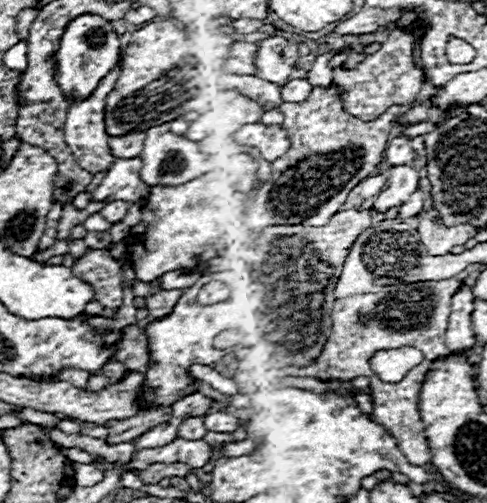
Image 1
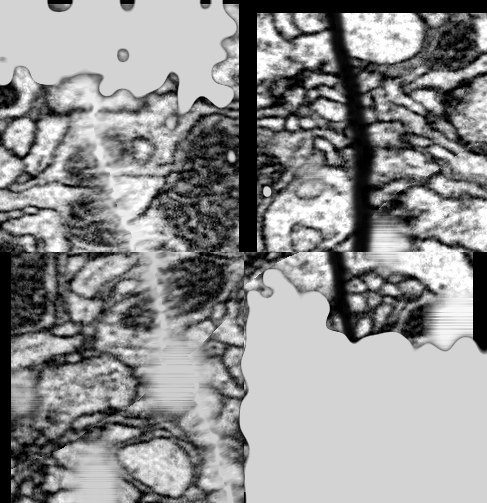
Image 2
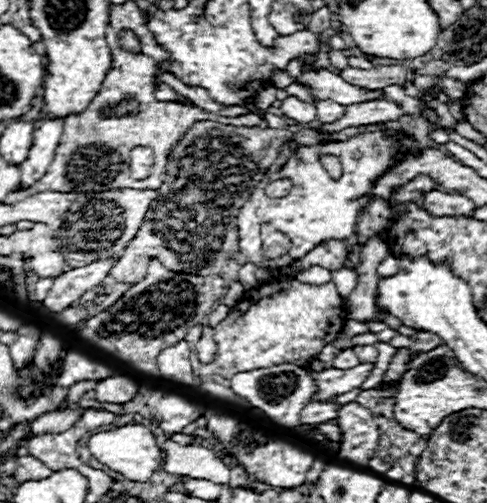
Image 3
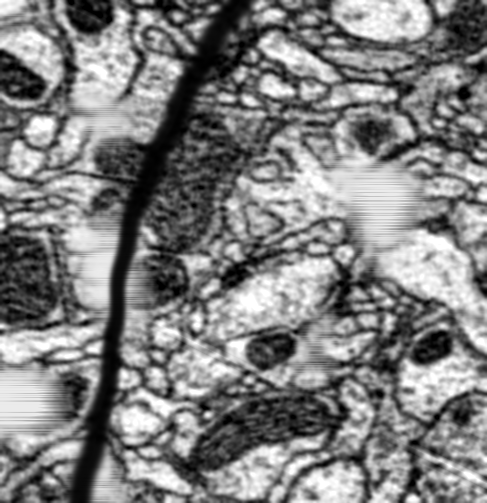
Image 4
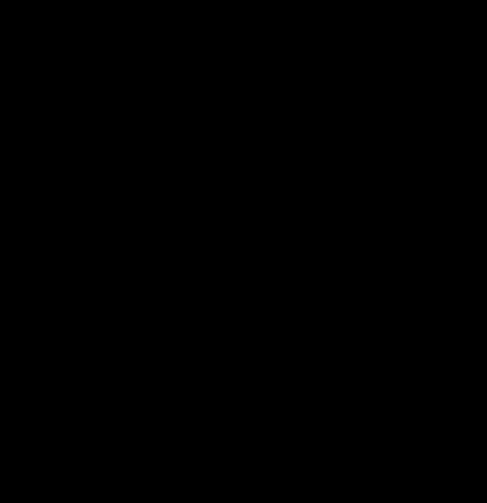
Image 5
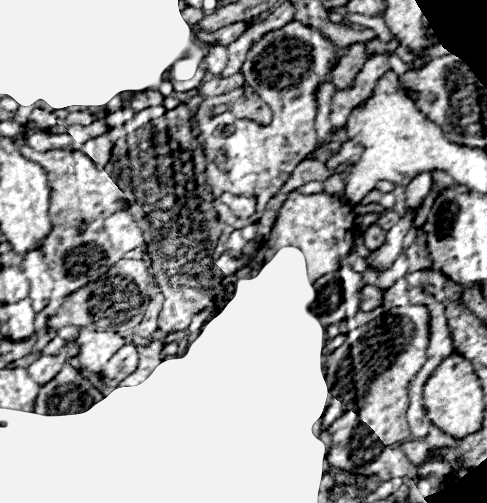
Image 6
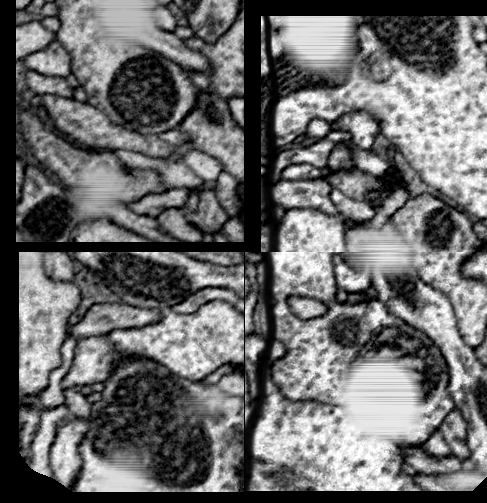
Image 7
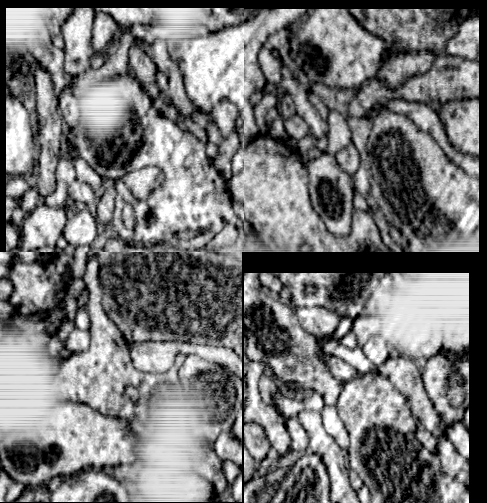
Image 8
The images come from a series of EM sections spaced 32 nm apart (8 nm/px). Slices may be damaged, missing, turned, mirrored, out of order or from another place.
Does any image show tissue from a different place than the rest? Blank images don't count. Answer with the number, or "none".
7

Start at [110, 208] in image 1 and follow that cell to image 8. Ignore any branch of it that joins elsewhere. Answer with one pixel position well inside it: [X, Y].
[296, 129]

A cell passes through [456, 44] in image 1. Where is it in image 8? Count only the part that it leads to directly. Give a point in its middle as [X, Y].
[386, 454]

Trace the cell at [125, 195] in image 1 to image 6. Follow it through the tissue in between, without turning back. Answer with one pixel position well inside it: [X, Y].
[382, 258]

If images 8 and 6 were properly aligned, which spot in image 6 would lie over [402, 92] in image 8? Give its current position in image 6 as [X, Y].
[453, 316]

